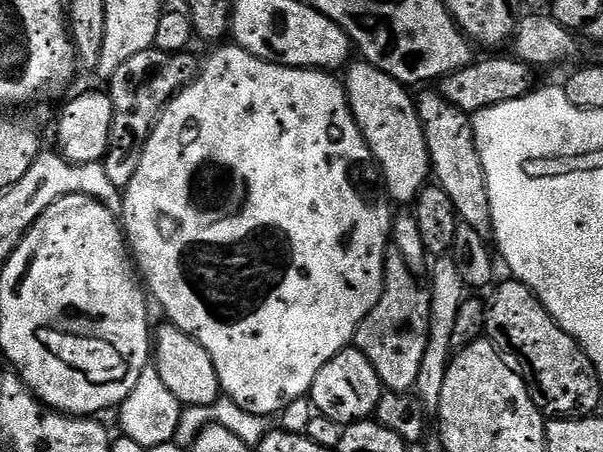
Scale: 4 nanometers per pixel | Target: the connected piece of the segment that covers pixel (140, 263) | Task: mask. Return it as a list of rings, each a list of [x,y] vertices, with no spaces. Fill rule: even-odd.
[[[224,44],[213,50],[216,51],[208,59],[203,59],[196,79],[168,102],[144,142],[134,180],[130,180],[128,187],[122,191],[122,229],[131,257],[151,297],[160,301],[171,325],[186,332],[195,342],[202,344],[202,348],[206,348],[226,398],[248,414],[276,416],[291,401],[311,391],[318,372],[322,372],[324,365],[338,356],[338,352],[349,349],[355,339],[356,329],[372,311],[374,304],[378,304],[384,291],[384,257],[390,249],[394,210],[383,197],[364,195],[356,187],[364,182],[364,174],[360,170],[373,169],[374,159],[368,142],[354,120],[348,94],[339,77],[322,70],[297,70],[295,66],[267,62],[235,44]]]

